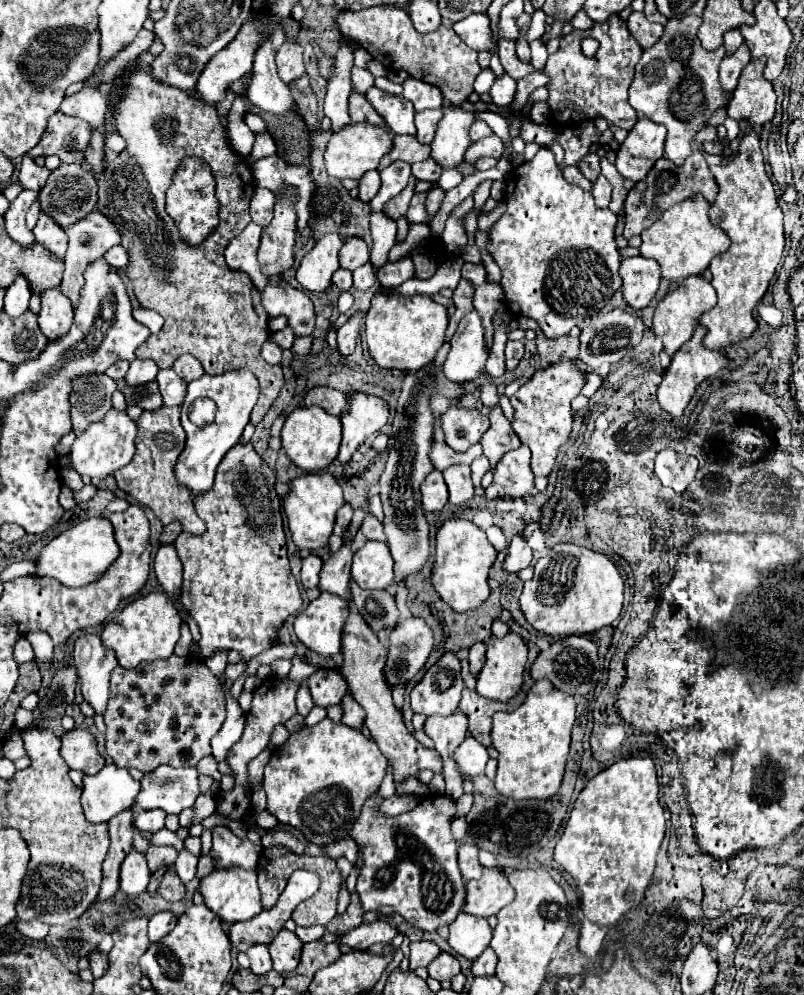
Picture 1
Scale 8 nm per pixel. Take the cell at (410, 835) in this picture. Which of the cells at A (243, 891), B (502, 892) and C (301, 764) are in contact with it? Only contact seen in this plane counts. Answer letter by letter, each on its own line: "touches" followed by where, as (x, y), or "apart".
A: apart
B: touches (465, 896)
C: touches (360, 813)

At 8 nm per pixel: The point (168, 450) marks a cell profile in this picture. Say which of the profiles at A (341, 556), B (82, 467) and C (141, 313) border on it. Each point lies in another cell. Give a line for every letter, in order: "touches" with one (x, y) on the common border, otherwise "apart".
A: apart
B: touches (135, 449)
C: apart

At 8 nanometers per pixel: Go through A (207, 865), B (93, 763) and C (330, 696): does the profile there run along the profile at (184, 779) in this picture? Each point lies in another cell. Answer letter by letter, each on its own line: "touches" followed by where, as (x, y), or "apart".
A: apart
B: apart
C: apart

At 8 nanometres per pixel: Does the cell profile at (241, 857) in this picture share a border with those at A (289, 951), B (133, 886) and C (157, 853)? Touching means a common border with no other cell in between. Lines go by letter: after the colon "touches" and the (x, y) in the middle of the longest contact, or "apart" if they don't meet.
A: apart
B: apart
C: apart

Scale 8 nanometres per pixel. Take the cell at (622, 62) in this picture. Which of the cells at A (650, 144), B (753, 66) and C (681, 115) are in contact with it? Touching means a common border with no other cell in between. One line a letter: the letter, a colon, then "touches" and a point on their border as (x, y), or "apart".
A: touches (634, 123)
B: apart
C: touches (631, 84)

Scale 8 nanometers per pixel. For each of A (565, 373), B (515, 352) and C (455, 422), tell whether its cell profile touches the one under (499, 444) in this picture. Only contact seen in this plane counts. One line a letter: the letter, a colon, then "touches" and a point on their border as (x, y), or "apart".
A: touches (514, 432)
B: apart
C: touches (485, 430)

